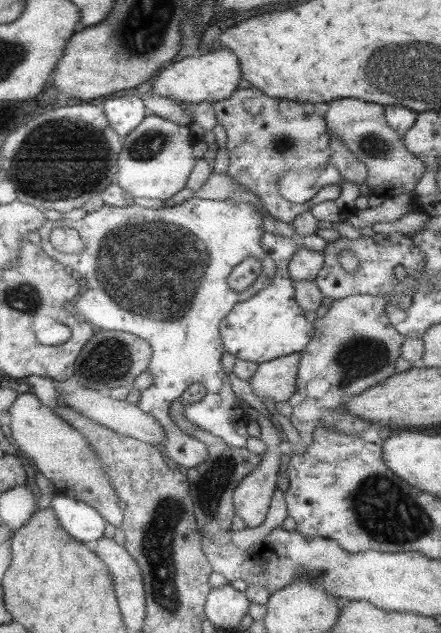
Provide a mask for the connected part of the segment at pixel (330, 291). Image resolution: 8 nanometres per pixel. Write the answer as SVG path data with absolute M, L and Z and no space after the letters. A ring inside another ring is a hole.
M392 232L392 234L376 234L376 236L366 236L358 240L350 240L342 237L338 240L327 241L324 252L324 267L318 273L315 284L324 297L333 300L344 299L352 295L369 295L387 298L388 303L392 297L407 296L413 298L413 290L416 287L416 278L424 269L424 252L412 244L410 235L402 232ZM342 252L354 252L358 258L358 269L355 272L346 272L340 267L338 257ZM404 266L408 271L408 276L393 284L395 278L394 269Z

